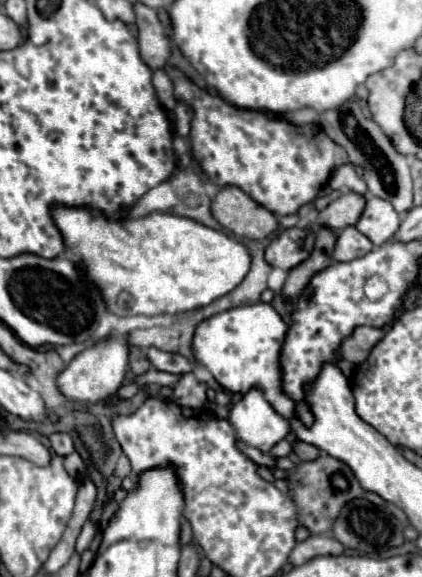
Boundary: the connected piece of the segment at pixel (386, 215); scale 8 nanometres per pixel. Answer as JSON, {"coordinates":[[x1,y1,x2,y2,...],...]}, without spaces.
{"coordinates":[[367,195,365,209,363,209,359,221,355,223,355,227,365,237,369,237,373,245,379,247,395,235,395,231,399,229,399,221,401,219,389,201,383,201,375,195]]}

